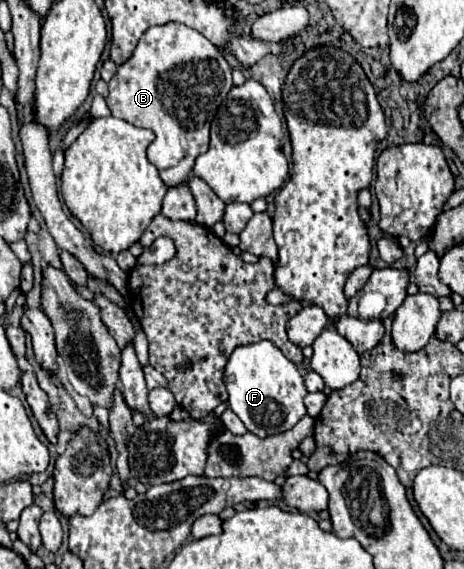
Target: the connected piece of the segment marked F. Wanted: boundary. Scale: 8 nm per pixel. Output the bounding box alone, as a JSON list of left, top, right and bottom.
[224,341,308,437]

